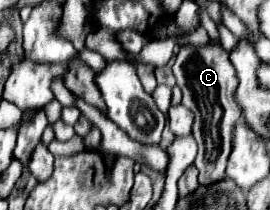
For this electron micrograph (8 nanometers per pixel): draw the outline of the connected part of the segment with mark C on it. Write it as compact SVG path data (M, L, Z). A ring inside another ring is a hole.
M220 45L208 47L182 47L174 61L174 75L182 89L182 105L194 113L192 135L198 143L198 157L194 161L198 169L200 185L212 185L226 177L226 163L232 151L234 125L240 119L240 105L234 99L238 89L236 71L228 59L228 53Z

